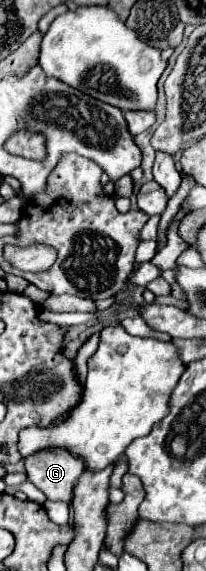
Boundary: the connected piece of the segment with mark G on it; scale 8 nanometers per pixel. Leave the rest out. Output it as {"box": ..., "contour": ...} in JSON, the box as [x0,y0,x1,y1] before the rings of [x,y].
{"box":[26,450,84,502],"contour":[[[64,450],[36,452],[26,458],[28,480],[46,494],[48,500],[72,502],[72,490],[84,470],[84,462]]]}

